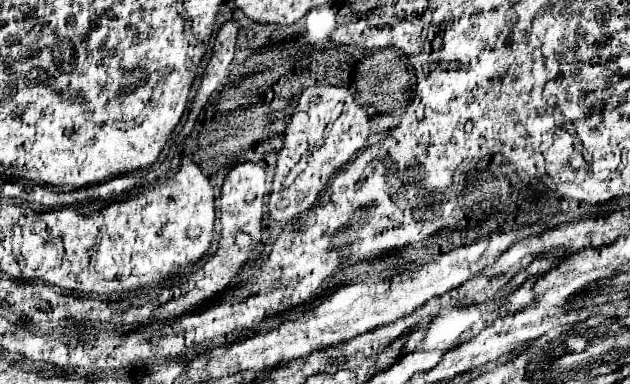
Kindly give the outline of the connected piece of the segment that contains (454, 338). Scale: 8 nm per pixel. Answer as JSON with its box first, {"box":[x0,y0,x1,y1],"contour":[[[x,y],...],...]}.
{"box":[421,303,488,350],"contour":[[[483,303],[470,305],[469,307],[444,307],[426,327],[421,350],[451,350],[477,336],[488,325],[488,323],[484,323]]]}

